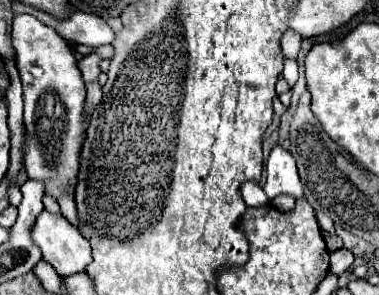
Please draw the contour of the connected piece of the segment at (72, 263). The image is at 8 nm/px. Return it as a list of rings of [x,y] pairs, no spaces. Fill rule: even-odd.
[[[42,211],[30,227],[30,237],[60,277],[84,271],[92,261],[90,243],[62,215]]]

